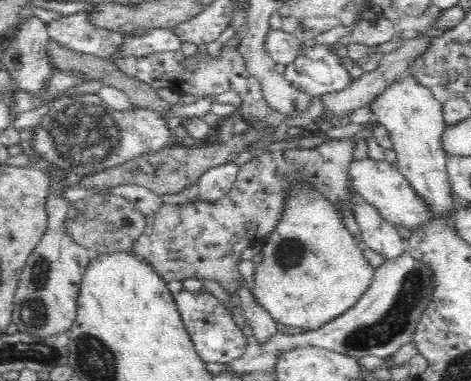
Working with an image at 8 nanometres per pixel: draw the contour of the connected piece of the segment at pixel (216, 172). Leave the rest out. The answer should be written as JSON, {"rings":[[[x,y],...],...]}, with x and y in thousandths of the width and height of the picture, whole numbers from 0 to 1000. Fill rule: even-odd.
{"rings":[[[486,430],[442,449],[427,467],[412,535],[459,541],[476,525],[488,509],[505,446],[499,430]]]}

